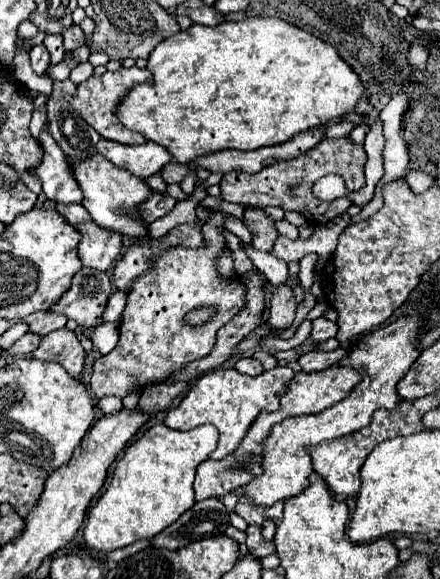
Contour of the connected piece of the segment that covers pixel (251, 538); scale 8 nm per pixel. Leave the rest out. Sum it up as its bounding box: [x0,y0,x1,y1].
[246,524,276,558]

